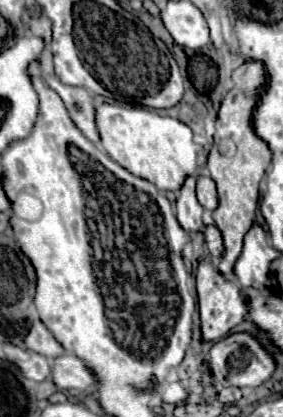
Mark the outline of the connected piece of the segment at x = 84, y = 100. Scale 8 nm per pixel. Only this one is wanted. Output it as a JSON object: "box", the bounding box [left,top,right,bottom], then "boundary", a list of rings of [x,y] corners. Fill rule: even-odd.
{"box":[45,76,99,142],"boundary":[[[45,76],[45,82],[51,90],[55,90],[61,100],[65,102],[69,116],[73,118],[75,126],[93,142],[99,140],[97,126],[95,126],[95,108],[93,108],[93,96],[85,88],[67,86],[59,82],[57,76]]]}

